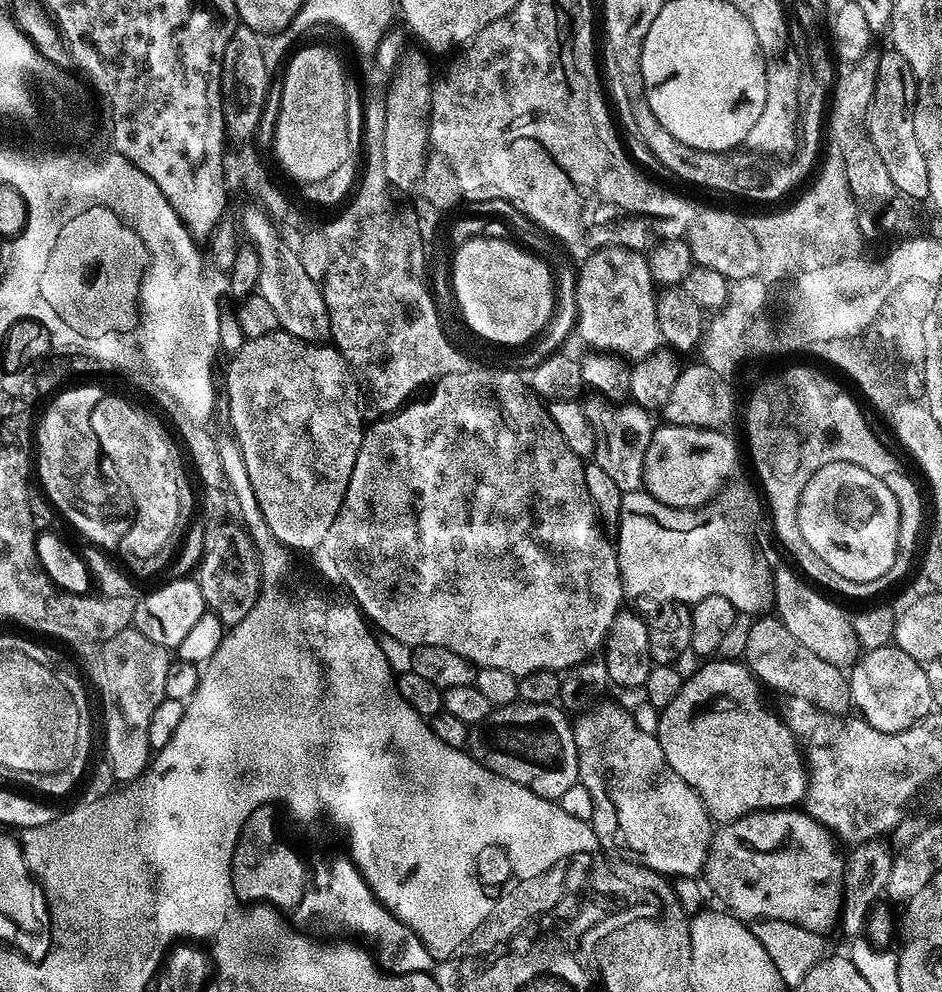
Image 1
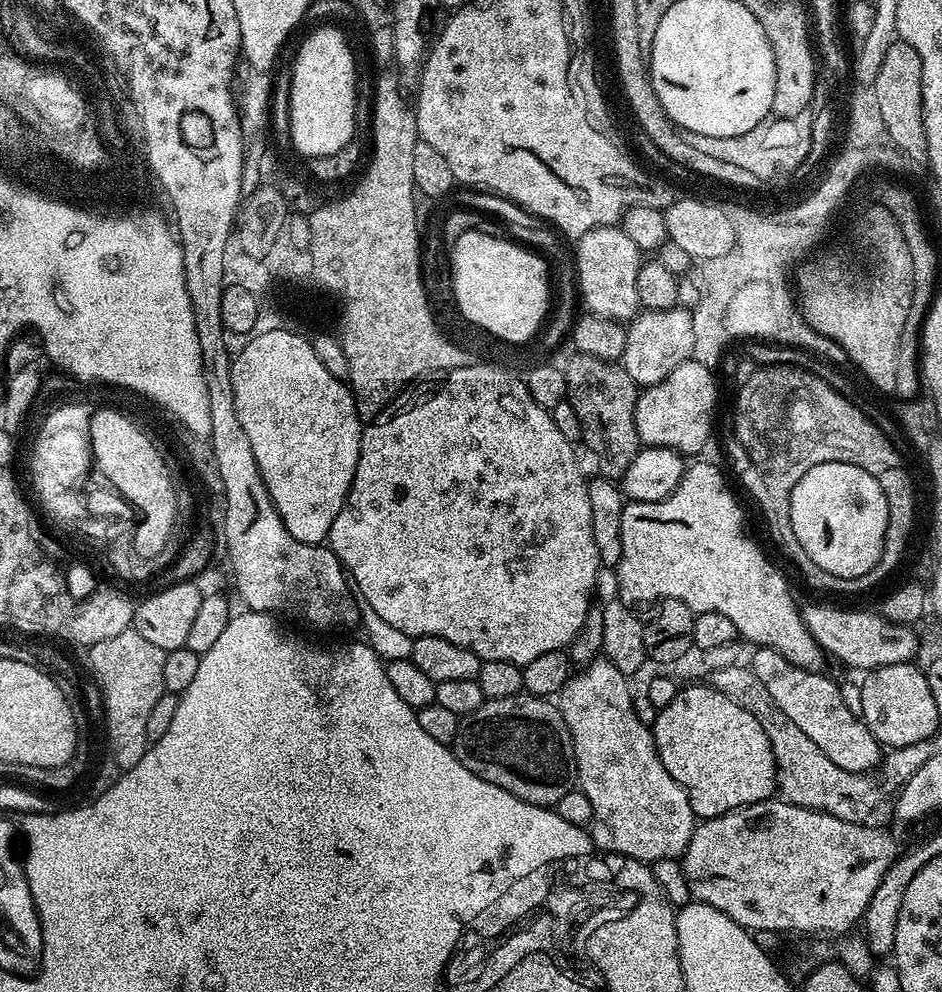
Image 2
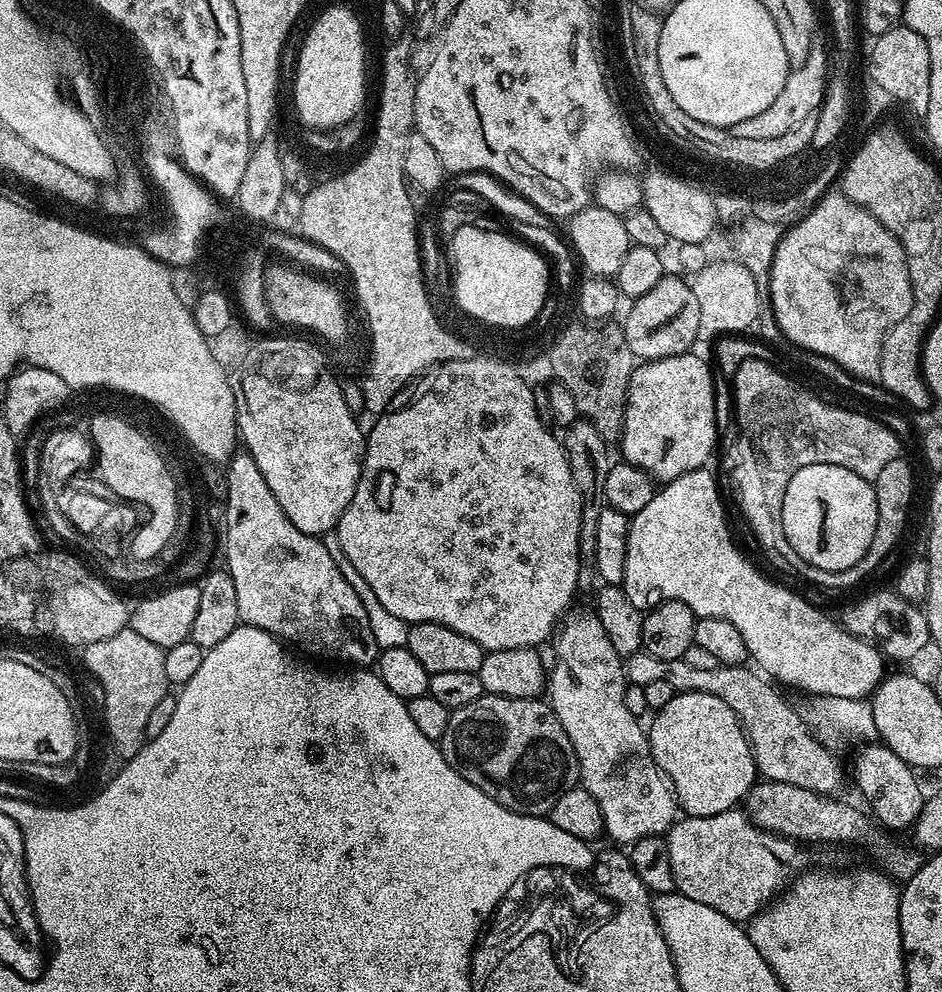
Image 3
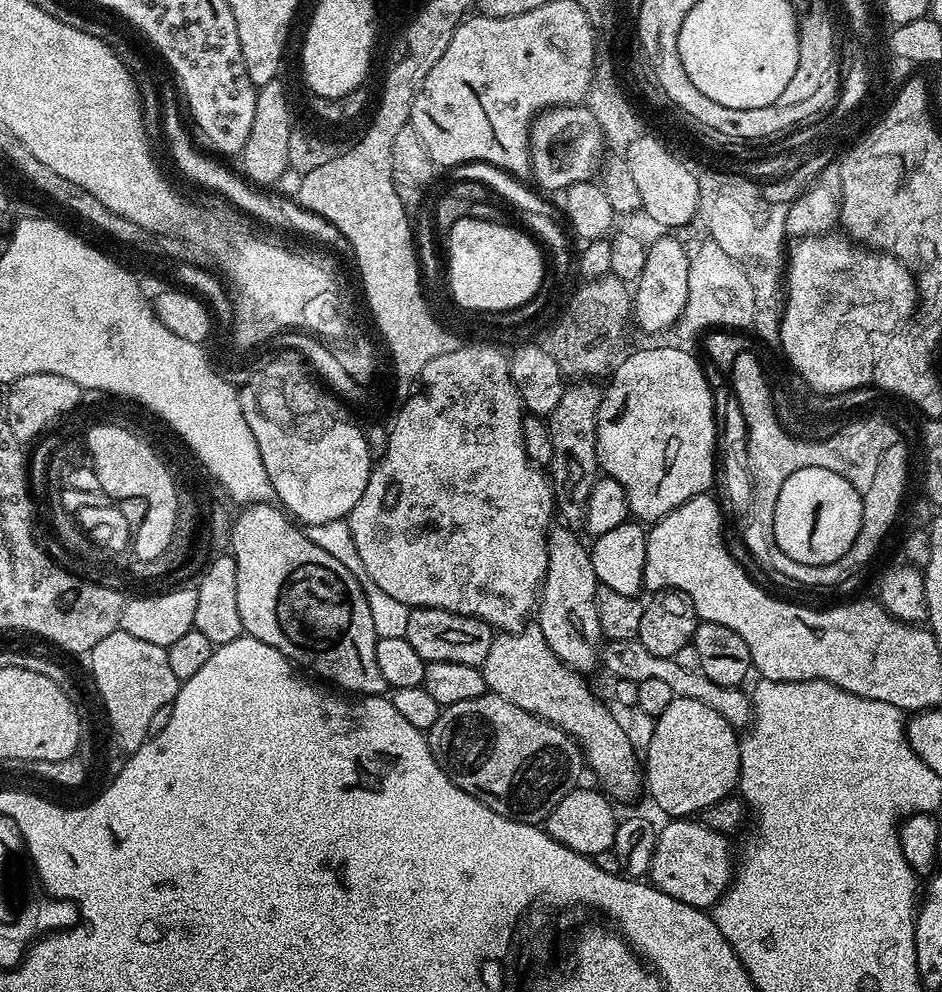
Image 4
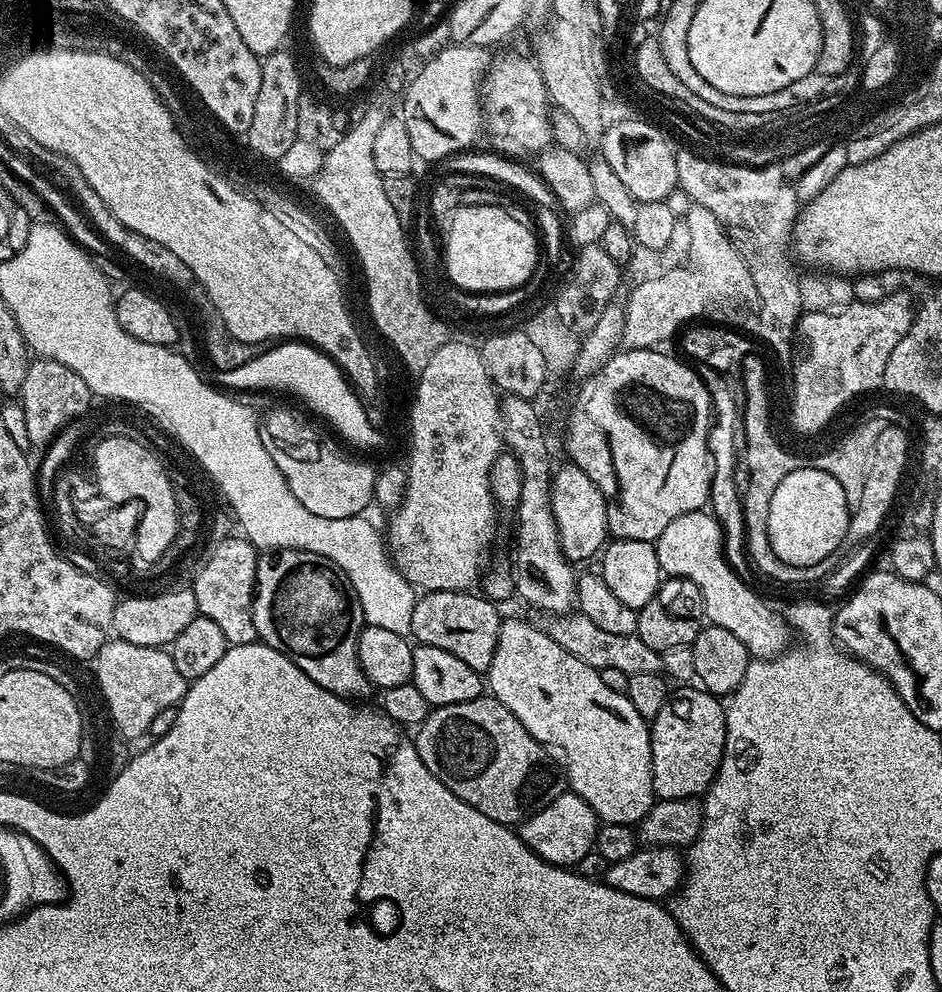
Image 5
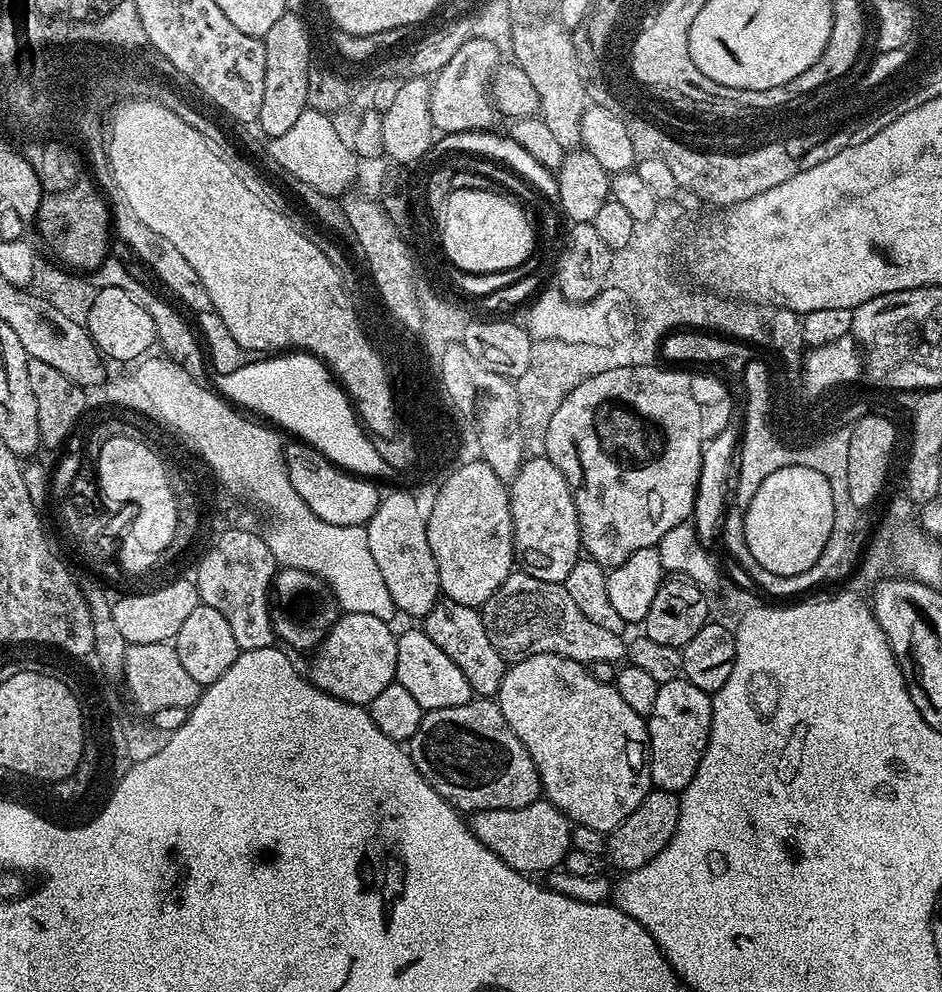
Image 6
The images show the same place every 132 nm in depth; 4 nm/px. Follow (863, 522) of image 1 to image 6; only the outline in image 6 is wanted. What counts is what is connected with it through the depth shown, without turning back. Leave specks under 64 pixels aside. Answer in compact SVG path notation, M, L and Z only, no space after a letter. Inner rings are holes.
M786 466L782 470L774 470L762 486L758 486L758 494L746 505L744 512L746 542L750 546L750 554L755 561L771 574L802 574L818 562L822 550L826 550L826 542L830 542L830 532L834 523L834 501L830 490L830 482L818 470L810 470L810 466Z

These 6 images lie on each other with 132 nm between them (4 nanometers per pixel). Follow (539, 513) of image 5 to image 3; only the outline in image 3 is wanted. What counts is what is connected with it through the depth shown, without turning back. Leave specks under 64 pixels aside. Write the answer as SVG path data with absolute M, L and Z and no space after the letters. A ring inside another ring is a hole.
M569 611L563 617L555 633L556 669L553 672L551 669L547 677L546 696L558 722L562 722L562 730L566 730L566 738L570 738L570 746L574 746L580 767L579 783L587 792L594 794L602 810L607 839L612 839L609 841L620 846L631 846L635 840L647 836L664 836L678 819L678 805L664 773L652 756L647 731L638 717L630 714L626 707L625 661L618 650L610 646L610 638L606 638L606 630L602 630L602 622L598 622L595 611L576 611Z

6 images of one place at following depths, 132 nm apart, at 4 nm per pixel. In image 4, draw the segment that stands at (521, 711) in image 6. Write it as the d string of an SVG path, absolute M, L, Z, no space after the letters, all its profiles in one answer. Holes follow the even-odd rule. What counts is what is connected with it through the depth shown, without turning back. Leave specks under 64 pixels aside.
M529 623L519 632L493 635L490 654L486 654L482 671L487 691L567 732L579 744L587 767L600 779L599 787L609 797L617 801L628 800L639 788L641 791L642 772L631 738L624 733L615 714L588 689L584 681L587 679L563 664L558 654L550 650L539 623Z

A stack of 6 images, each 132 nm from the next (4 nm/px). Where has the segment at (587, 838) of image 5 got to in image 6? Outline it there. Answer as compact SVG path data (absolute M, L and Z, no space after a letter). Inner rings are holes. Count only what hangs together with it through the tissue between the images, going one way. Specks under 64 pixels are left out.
M547 798L530 802L530 806L510 810L482 810L470 816L472 833L506 866L525 874L547 874L563 865L566 854L572 847L572 829L567 816Z

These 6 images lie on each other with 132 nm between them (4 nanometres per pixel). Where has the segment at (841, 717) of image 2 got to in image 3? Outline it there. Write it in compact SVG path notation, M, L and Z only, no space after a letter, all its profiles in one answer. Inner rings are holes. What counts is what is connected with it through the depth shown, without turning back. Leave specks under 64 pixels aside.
M868 742L856 756L856 788L872 803L871 815L884 828L911 829L916 819L922 814L922 806L926 799L926 792L920 789L920 780L917 773L894 754L883 742Z

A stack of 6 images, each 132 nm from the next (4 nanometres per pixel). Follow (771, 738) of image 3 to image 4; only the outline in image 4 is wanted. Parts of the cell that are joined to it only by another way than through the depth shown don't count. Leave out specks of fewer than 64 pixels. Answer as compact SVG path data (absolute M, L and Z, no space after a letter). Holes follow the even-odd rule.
M640 639L634 640L610 640L602 648L602 664L608 667L615 679L630 678L630 682L641 684L646 678L658 678L661 682L670 685L673 697L694 698L702 702L702 706L710 706L710 710L718 710L737 730L744 730L752 723L752 698L743 687L727 688L718 686L718 682L710 682L702 671L686 670L678 666L678 662L671 656L659 656L650 654L646 646L642 646Z

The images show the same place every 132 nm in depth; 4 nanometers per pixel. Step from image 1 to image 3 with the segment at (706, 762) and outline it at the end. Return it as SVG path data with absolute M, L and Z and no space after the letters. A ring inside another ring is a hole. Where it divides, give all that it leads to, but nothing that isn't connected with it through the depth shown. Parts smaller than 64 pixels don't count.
M676 692L651 720L652 725L647 725L646 731L652 756L664 773L677 805L687 815L713 816L733 811L757 782L748 736L736 712L722 698L705 692Z

